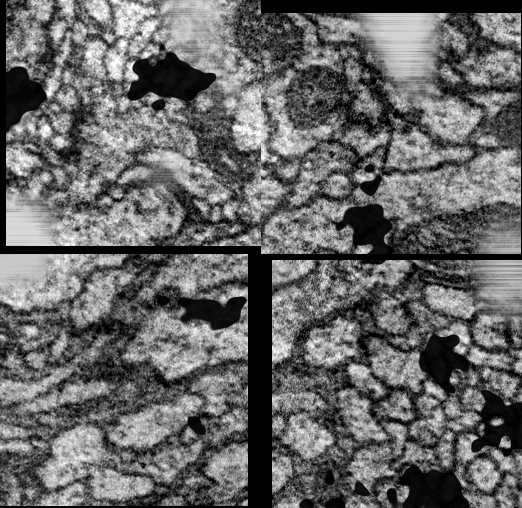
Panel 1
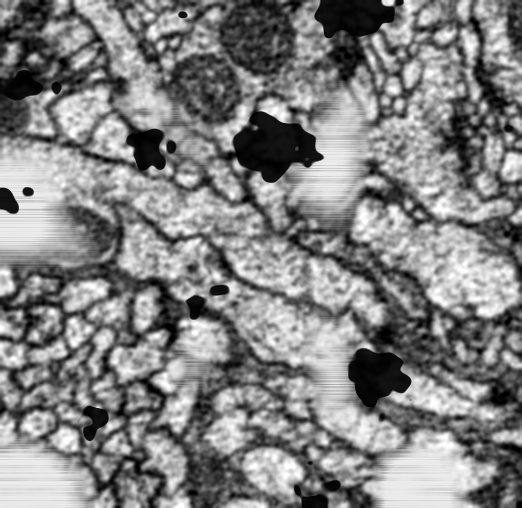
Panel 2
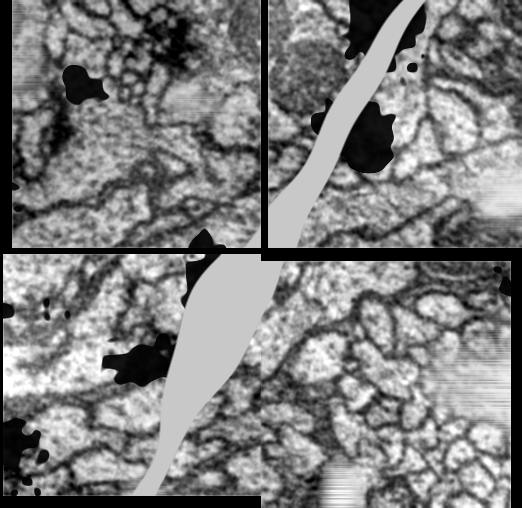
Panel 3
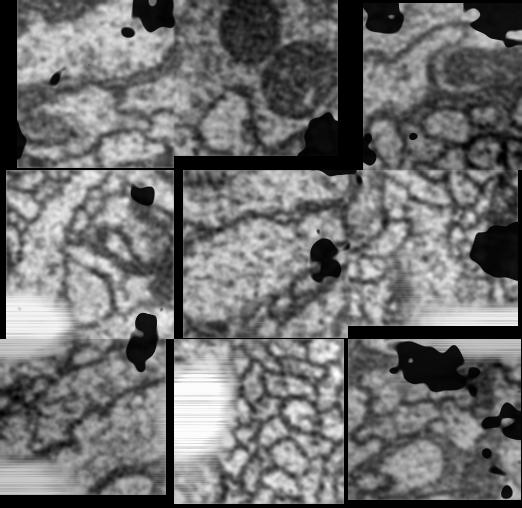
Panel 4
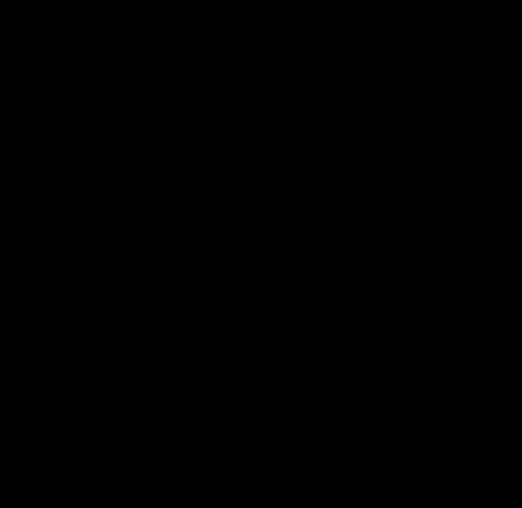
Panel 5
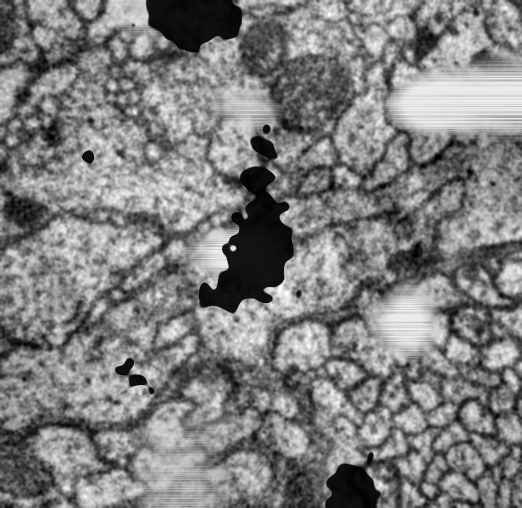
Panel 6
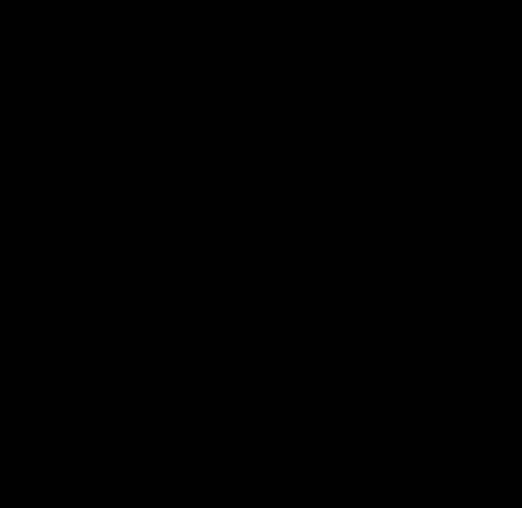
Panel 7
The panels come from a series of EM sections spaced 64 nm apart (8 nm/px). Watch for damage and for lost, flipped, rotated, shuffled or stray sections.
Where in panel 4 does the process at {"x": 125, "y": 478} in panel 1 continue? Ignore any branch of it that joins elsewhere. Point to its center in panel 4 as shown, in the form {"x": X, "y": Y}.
{"x": 124, "y": 147}

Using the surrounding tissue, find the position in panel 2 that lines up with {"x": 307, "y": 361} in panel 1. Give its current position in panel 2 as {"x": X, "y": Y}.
{"x": 225, "y": 355}

